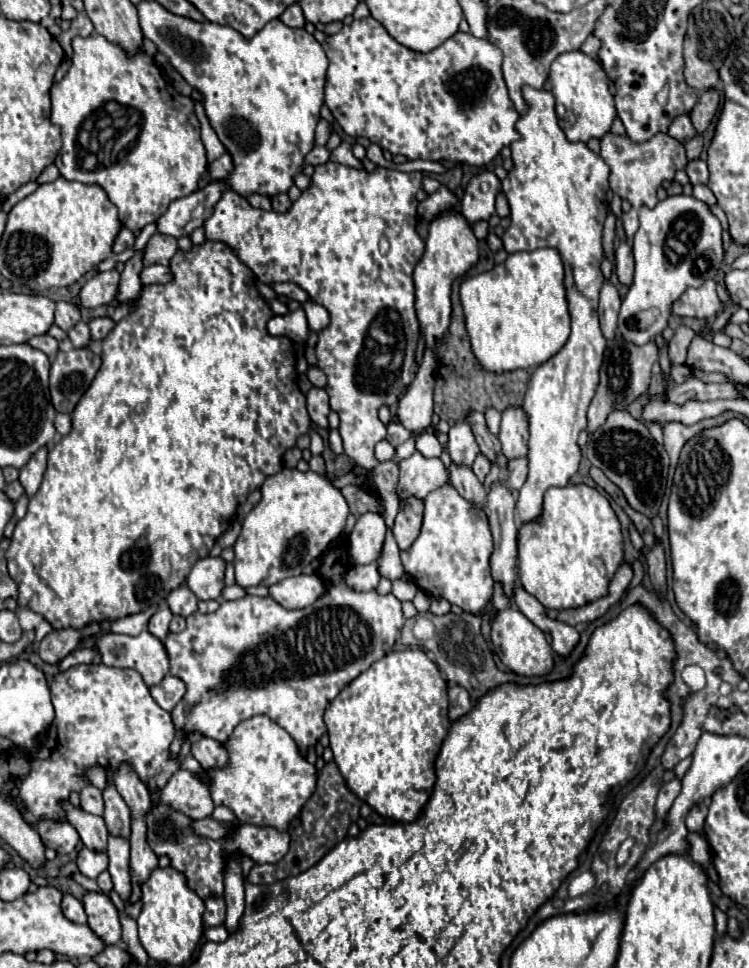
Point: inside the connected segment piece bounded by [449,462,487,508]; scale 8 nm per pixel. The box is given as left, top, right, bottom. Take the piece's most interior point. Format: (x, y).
(463, 480)

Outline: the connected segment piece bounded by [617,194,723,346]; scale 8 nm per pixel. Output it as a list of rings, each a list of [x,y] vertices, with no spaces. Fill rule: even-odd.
[[[675,194],[659,200],[655,208],[639,208],[639,230],[635,232],[633,240],[635,280],[621,304],[617,324],[617,330],[625,340],[631,340],[639,346],[651,342],[667,326],[671,316],[669,308],[685,292],[685,288],[699,288],[705,280],[717,278],[717,272],[723,264],[721,234],[723,228],[709,204],[693,196]],[[699,256],[711,262],[705,272],[695,266]]]

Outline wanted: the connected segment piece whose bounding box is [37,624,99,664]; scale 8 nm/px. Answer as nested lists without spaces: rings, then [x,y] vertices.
[[[91,624],[83,630],[75,630],[75,628],[65,628],[65,630],[51,630],[39,644],[39,656],[43,662],[47,664],[57,664],[59,660],[63,660],[67,654],[71,654],[79,642],[81,636],[93,636],[99,632],[99,624]]]

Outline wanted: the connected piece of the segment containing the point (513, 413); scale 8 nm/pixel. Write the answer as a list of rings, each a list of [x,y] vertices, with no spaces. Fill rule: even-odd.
[[[521,406],[505,408],[499,440],[503,444],[503,454],[509,460],[527,454],[527,436],[529,436],[529,424],[525,410]]]

